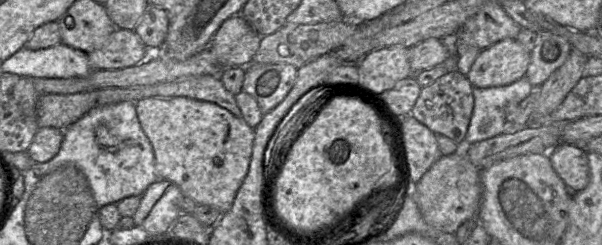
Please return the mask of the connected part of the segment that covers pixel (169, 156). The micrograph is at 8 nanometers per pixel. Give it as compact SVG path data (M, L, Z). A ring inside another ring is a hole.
M188 97L144 98L136 102L136 111L142 129L152 144L158 177L175 183L184 196L198 204L212 206L221 213L227 212L248 173L255 129L243 118L215 103Z

